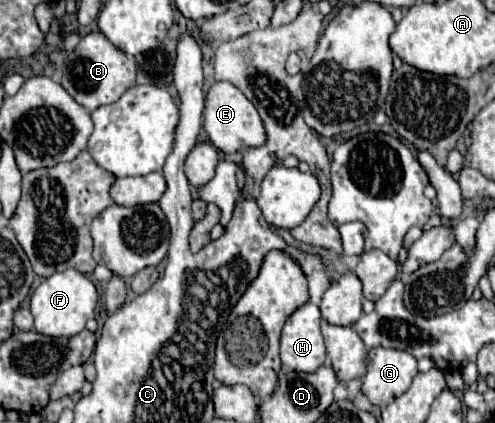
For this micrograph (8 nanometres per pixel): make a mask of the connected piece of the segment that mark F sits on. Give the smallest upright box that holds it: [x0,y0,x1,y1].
[31,268,97,338]

